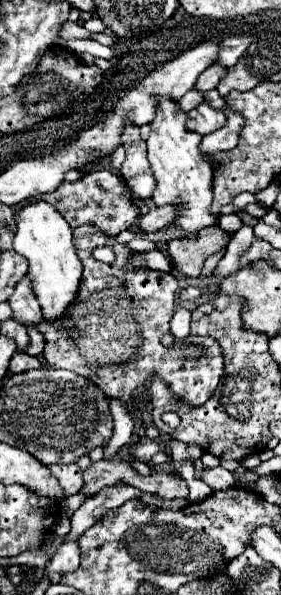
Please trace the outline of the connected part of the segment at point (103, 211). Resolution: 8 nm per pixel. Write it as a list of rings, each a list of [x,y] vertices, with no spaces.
[[[106,169],[88,173],[76,183],[62,183],[54,193],[42,195],[40,199],[50,203],[68,221],[72,229],[80,225],[94,225],[108,237],[114,237],[120,231],[134,225],[136,217],[140,215],[140,209],[134,205],[132,197],[126,193],[126,185],[122,183],[122,179]]]

